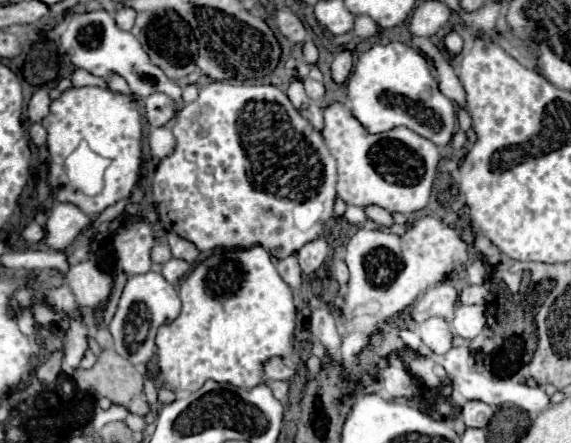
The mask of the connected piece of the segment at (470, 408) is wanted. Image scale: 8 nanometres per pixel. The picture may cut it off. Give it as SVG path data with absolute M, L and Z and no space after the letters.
M468 401L462 407L462 419L466 427L488 427L492 415L494 415L494 409L482 401Z

